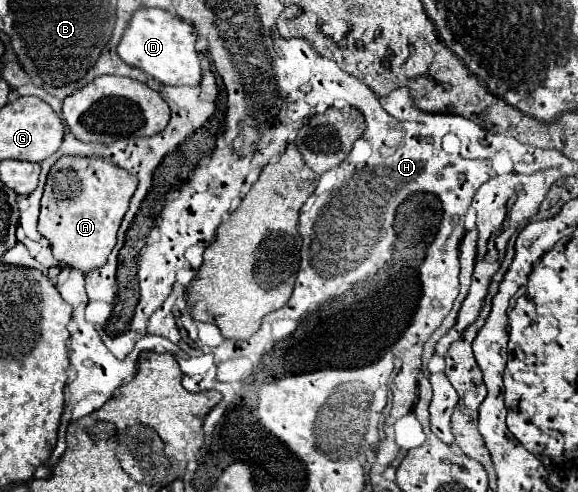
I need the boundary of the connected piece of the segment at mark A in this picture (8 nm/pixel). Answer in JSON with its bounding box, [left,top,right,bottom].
[39,157,137,275]

